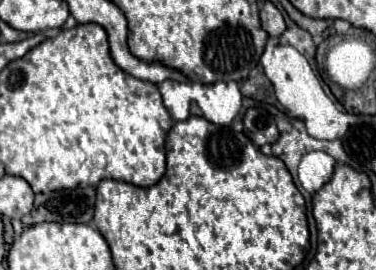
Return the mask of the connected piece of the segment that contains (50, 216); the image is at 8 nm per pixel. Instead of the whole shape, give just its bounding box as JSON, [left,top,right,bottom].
[22,187,94,227]

